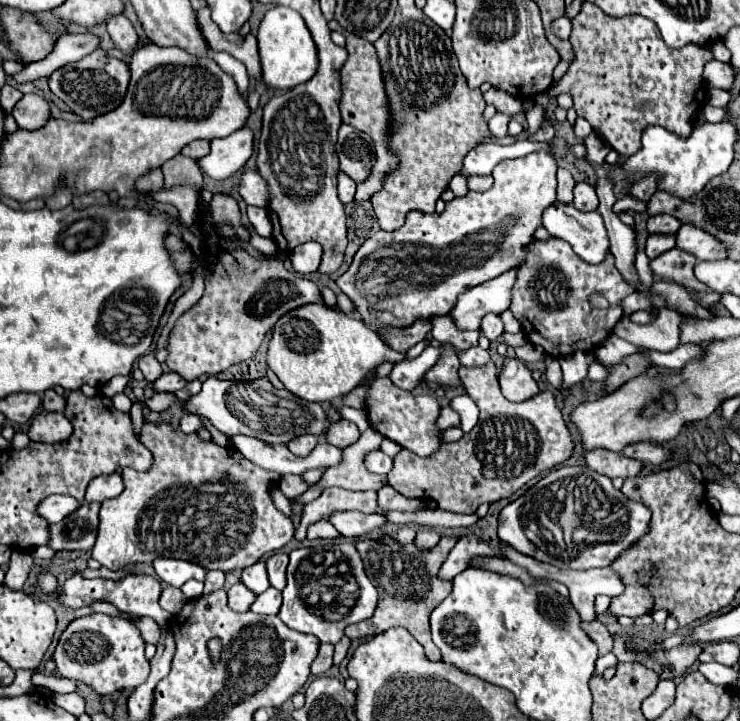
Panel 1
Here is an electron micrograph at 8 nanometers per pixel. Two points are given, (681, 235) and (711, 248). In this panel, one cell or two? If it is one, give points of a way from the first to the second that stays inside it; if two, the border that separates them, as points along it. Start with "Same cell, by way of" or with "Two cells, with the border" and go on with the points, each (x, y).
Same cell, by way of (686, 243)

